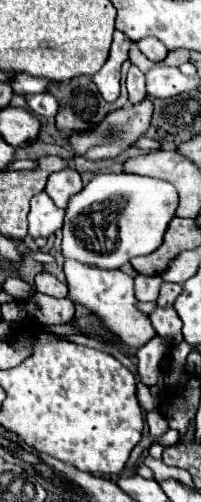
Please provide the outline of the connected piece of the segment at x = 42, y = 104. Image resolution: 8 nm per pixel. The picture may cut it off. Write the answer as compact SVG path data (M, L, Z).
M39 93L39 95L27 97L27 105L29 105L31 113L37 117L55 117L57 109L59 109L57 99L49 93Z

